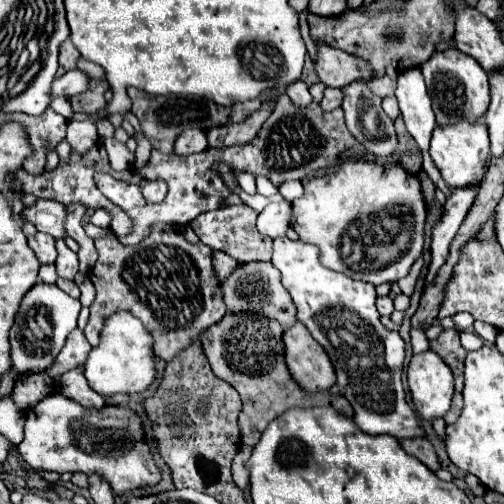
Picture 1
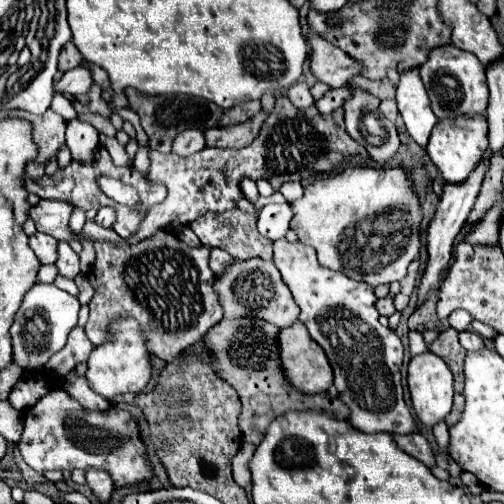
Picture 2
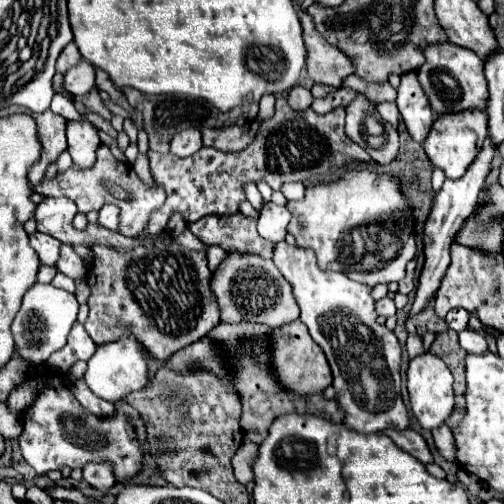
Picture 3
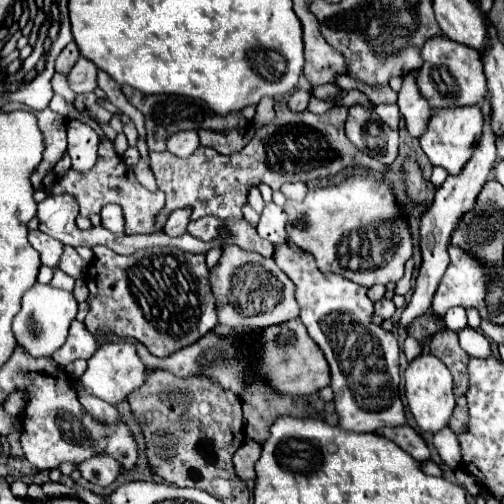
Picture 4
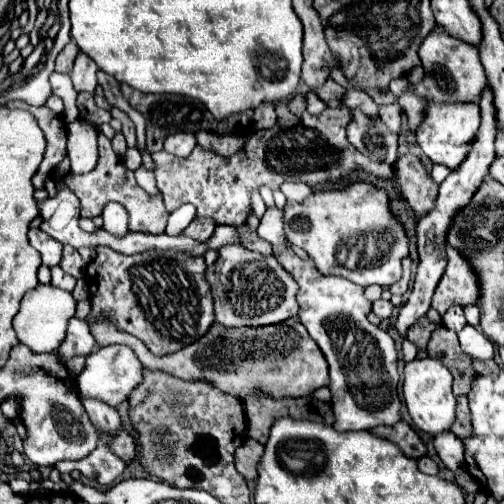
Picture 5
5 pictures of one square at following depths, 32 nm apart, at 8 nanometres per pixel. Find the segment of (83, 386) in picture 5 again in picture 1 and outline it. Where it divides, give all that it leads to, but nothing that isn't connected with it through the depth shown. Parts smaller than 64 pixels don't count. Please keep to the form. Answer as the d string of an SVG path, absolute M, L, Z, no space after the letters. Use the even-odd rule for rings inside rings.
M118 312L106 320L102 330L102 340L96 348L92 348L86 360L86 380L88 384L102 396L114 394L142 394L154 380L156 366L154 366L154 352L152 352L152 338L148 336L146 328L136 320L130 312Z

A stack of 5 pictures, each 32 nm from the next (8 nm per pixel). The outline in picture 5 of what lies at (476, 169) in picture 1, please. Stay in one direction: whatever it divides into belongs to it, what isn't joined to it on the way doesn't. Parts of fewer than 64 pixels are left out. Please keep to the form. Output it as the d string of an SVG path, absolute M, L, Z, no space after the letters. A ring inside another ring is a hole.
M422 98L424 102L424 112L422 112L422 122L416 130L416 140L420 144L420 148L424 150L424 154L432 160L432 162L438 162L438 164L444 164L448 166L450 170L458 168L458 164L464 160L464 154L468 154L468 144L472 142L472 136L476 136L476 128L480 126L480 110L478 110L478 104L476 102L440 102L440 104L434 104L434 102L428 102L426 98Z

